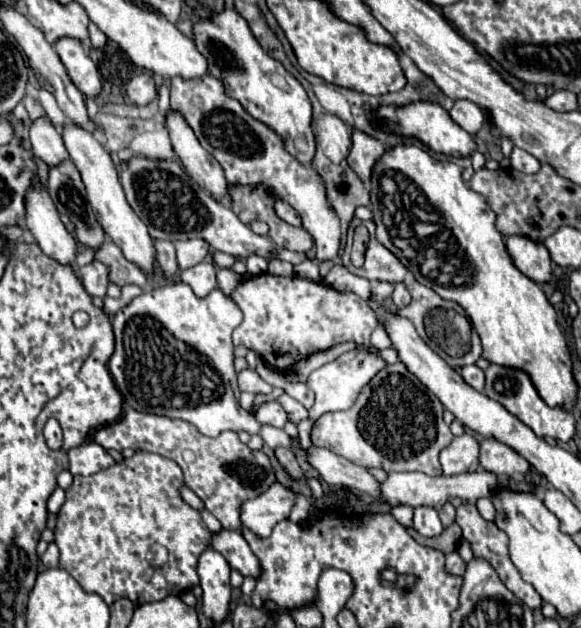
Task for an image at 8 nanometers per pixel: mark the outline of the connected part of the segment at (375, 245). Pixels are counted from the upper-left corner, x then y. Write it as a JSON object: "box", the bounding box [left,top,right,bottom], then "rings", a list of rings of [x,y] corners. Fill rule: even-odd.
{"box":[341,219,407,283],"rings":[[[355,219],[351,223],[351,233],[353,233],[353,227],[357,225],[365,225],[369,229],[369,241],[367,241],[367,249],[365,249],[365,265],[361,269],[355,269],[351,265],[351,259],[349,259],[349,249],[351,249],[351,237],[347,241],[347,247],[345,247],[345,253],[341,255],[341,261],[343,265],[353,273],[353,275],[359,275],[359,277],[365,277],[369,281],[387,281],[387,283],[401,283],[407,269],[401,265],[401,261],[387,249],[383,247],[377,239],[375,239],[375,223],[373,221],[361,221],[361,219]]]}

